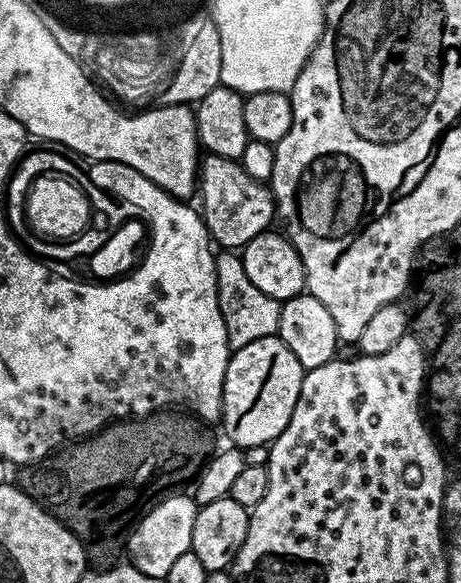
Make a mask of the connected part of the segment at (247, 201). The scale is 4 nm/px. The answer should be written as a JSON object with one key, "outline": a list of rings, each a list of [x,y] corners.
{"outline":[[[207,155],[202,158],[197,178],[198,197],[212,242],[216,246],[223,245],[219,247],[227,251],[242,250],[257,235],[268,232],[277,217],[275,196],[270,188],[247,174],[240,162],[230,157]]]}

